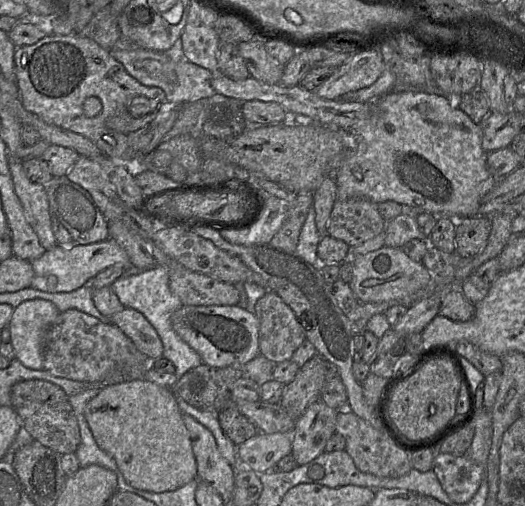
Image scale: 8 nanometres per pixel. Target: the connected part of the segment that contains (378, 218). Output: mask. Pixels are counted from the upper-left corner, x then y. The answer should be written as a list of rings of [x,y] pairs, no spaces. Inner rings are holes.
[[[337,200],[330,214],[326,233],[344,241],[349,247],[355,247],[384,232],[386,223],[377,204],[370,200]]]

